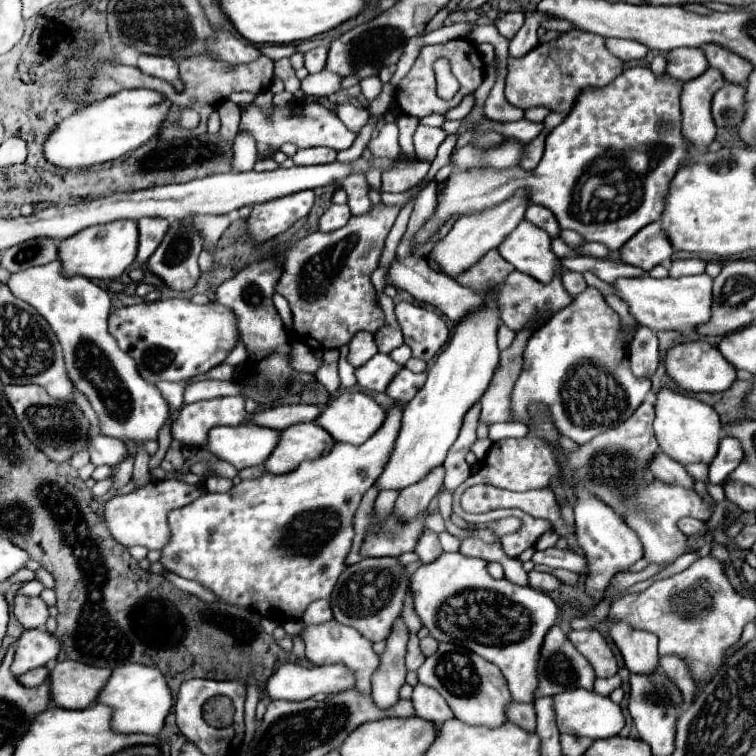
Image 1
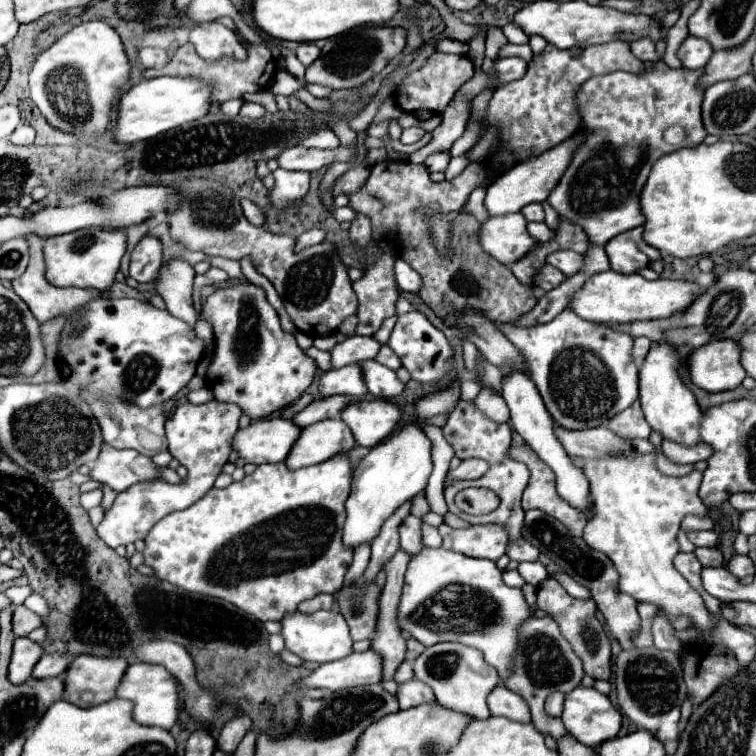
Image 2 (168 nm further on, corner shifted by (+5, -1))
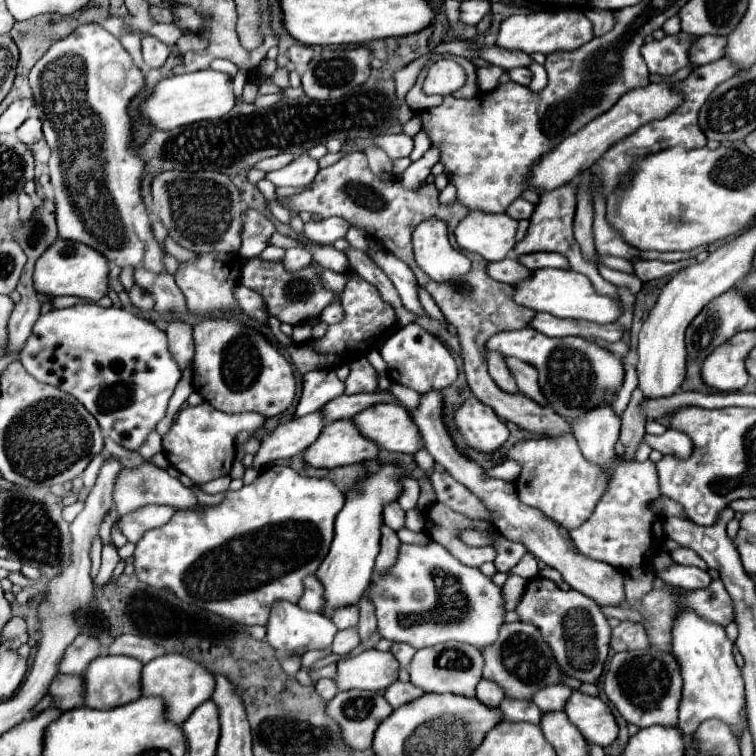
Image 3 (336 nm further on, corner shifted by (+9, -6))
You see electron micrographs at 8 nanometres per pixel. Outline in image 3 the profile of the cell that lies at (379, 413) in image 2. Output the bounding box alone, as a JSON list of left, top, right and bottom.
[352,404,424,454]

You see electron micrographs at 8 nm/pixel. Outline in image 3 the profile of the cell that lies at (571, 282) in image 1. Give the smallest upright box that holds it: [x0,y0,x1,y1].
[488,258,532,284]

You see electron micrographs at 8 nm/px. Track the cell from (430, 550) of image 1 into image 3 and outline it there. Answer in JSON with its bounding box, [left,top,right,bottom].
[382,502,404,530]

